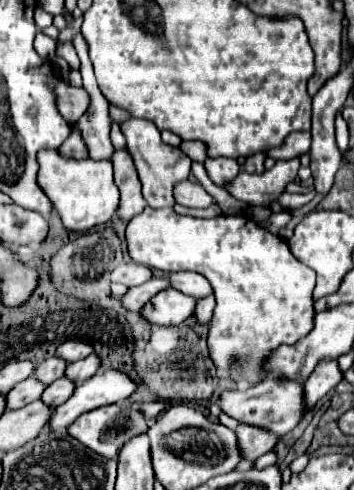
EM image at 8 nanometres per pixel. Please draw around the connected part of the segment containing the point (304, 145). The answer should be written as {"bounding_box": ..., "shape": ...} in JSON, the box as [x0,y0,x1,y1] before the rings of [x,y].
{"bounding_box":[267,131,311,159],"shape":[[[301,131],[301,133],[291,133],[281,147],[271,147],[267,151],[267,157],[273,159],[291,159],[291,157],[299,157],[303,153],[309,151],[311,145],[311,133],[309,131]]]}

